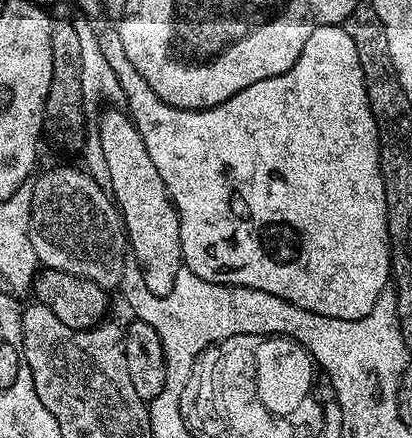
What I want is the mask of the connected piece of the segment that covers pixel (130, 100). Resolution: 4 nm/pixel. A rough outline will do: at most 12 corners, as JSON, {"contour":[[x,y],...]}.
{"contour":[[97,29],[185,271],[364,318],[392,280],[356,42],[165,104]]}

